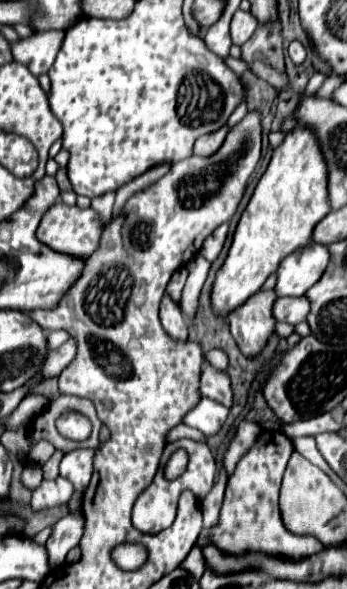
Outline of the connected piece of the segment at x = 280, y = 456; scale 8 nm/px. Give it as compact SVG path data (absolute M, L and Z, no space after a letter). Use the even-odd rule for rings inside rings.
M264 429L256 443L242 455L236 469L232 471L226 487L224 505L218 517L218 523L202 529L198 537L198 547L214 545L228 555L246 555L246 553L266 553L270 557L284 557L290 561L302 561L318 551L324 545L314 537L294 537L284 525L278 509L280 481L286 471L288 461L294 451L292 441L282 431Z

